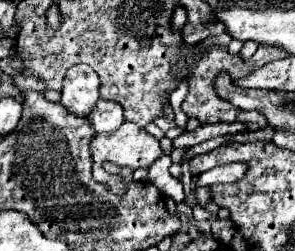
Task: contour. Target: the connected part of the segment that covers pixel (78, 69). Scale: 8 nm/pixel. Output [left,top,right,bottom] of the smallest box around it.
[60,64,100,116]

